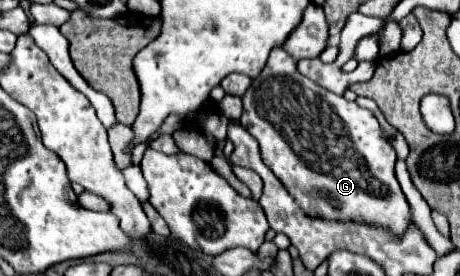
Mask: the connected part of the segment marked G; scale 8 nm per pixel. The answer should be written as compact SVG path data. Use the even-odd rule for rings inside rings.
M282 44L272 48L266 68L252 80L242 100L244 114L240 126L258 140L264 164L280 178L304 214L386 228L394 236L402 236L408 226L414 224L410 204L394 176L396 152L392 144L388 144L376 116L356 102L348 102L344 96L336 96L302 76L296 70L296 60L284 52Z

